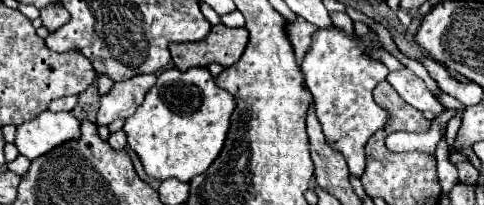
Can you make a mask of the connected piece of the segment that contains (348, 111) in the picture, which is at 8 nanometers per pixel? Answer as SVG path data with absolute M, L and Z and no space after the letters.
M339 28L319 30L319 34L315 34L311 50L305 54L301 64L305 84L313 94L317 118L323 126L323 132L331 142L331 146L335 146L335 150L339 150L345 156L349 174L357 178L365 172L365 156L363 156L365 142L389 118L389 114L381 106L377 106L371 98L373 88L379 82L383 82L389 73L379 60L373 60L369 56L371 48L381 48L381 42L373 32L371 40L361 38L359 42L353 42Z

